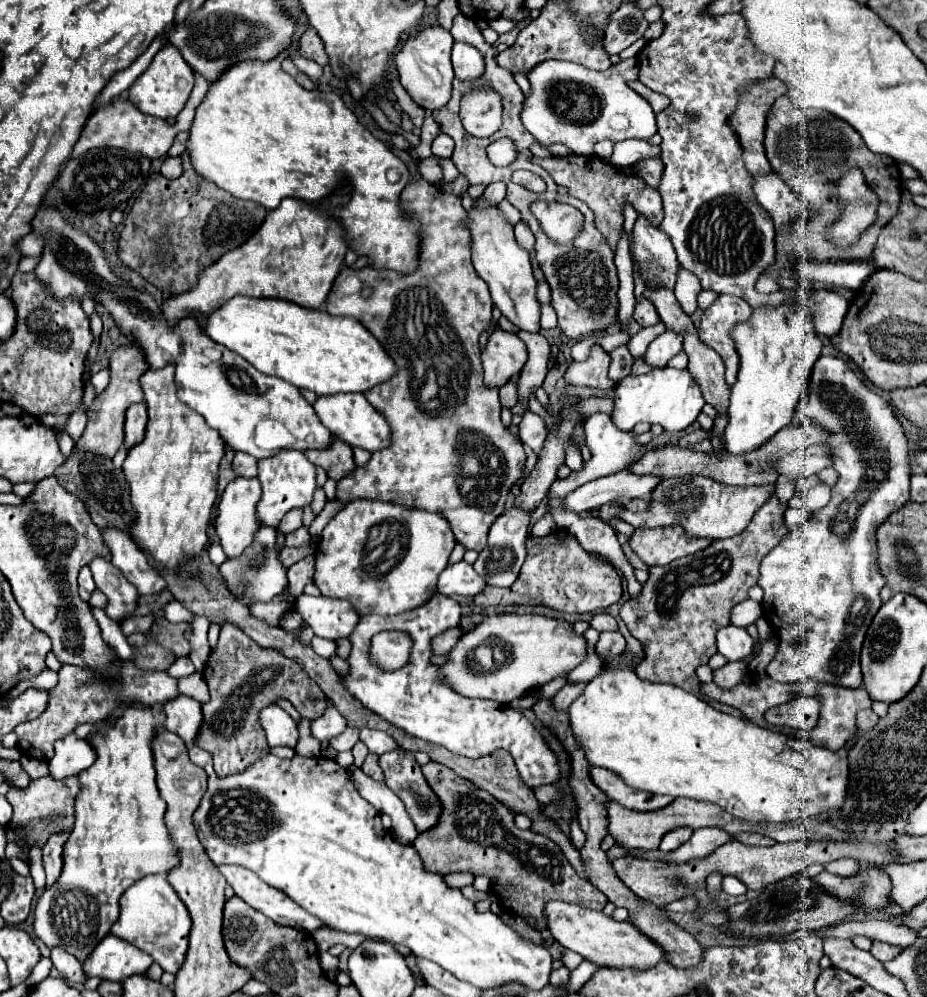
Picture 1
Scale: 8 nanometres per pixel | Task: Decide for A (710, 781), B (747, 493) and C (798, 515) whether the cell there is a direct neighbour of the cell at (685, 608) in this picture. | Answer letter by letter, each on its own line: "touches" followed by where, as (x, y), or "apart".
A: touches (666, 683)
B: touches (748, 524)
C: touches (784, 519)

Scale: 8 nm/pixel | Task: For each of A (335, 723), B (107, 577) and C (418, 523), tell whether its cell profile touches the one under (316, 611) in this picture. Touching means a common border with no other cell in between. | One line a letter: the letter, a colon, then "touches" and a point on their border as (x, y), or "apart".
A: apart
B: apart
C: touches (343, 600)

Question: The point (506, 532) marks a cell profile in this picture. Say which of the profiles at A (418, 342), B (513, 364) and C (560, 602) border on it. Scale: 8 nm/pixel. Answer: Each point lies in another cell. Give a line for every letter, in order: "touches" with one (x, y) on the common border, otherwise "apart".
A: touches (489, 530)
B: apart
C: touches (519, 569)

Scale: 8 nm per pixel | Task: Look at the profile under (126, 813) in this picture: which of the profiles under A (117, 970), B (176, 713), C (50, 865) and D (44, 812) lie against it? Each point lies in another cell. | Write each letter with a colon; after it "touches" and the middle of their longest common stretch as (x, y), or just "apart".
A: touches (96, 946)
B: touches (163, 715)
C: touches (62, 861)
D: touches (74, 801)

